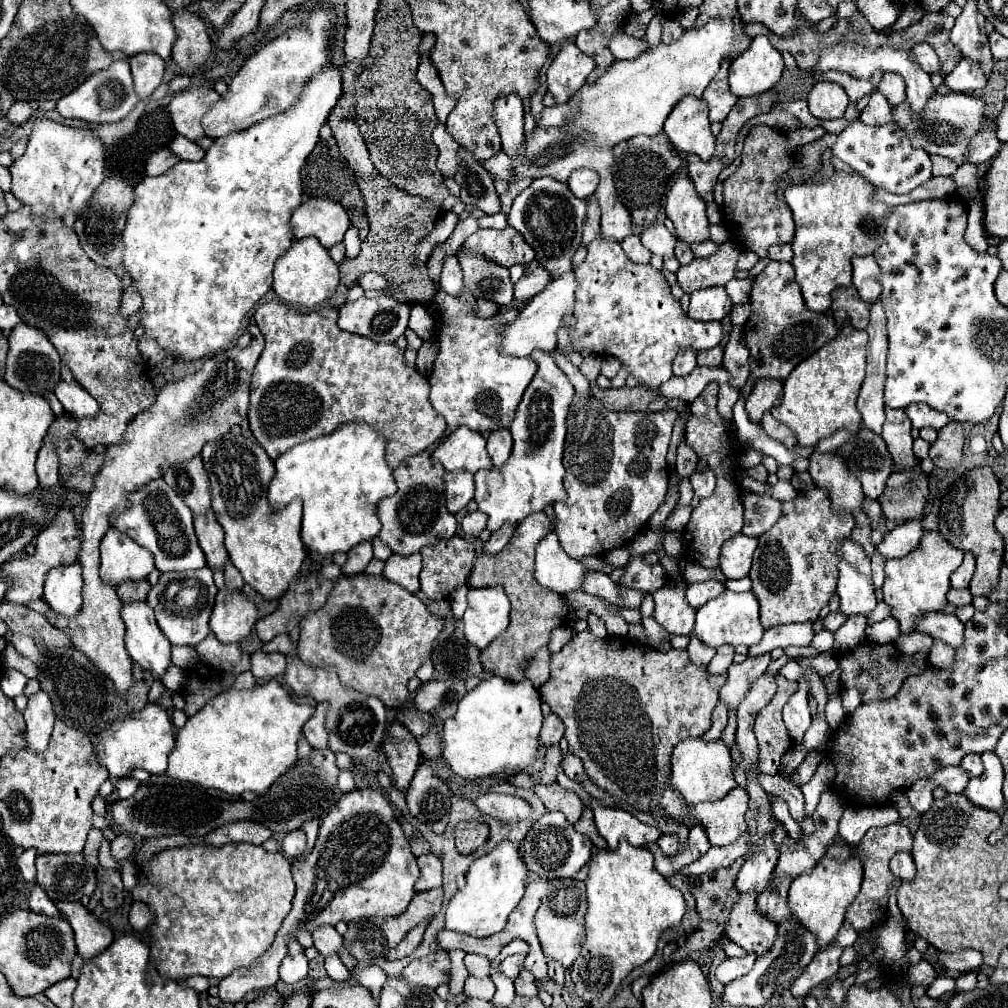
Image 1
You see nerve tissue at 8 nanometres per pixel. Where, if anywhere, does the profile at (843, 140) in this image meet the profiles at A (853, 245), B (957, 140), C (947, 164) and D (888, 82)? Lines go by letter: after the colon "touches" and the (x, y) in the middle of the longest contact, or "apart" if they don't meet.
A: touches (864, 177)
B: touches (909, 139)
C: touches (931, 165)
D: apart

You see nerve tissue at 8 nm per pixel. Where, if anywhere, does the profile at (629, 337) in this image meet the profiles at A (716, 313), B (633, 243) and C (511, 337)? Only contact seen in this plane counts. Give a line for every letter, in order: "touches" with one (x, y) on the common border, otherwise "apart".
A: touches (702, 321)
B: touches (630, 259)
C: touches (575, 290)

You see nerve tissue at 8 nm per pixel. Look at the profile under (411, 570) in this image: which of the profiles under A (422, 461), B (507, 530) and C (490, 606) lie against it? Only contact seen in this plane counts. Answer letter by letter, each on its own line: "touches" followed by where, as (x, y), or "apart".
A: touches (405, 555)
B: apart
C: apart

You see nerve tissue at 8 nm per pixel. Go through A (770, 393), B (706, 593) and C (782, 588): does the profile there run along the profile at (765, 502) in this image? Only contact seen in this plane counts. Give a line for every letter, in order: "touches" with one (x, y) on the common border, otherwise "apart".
A: apart
B: apart
C: touches (774, 522)

